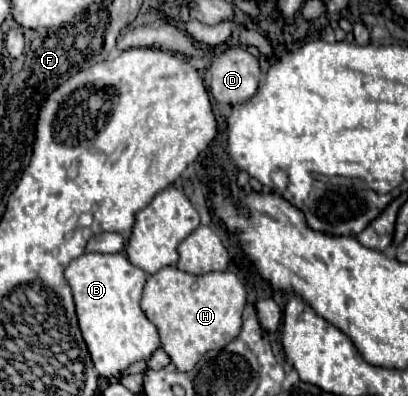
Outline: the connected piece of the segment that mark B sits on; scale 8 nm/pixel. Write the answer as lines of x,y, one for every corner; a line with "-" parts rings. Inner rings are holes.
84,253
66,267
64,275
74,293
82,337
102,377
120,377
128,365
148,359
160,347
156,325
140,309
146,273
134,267
124,253

